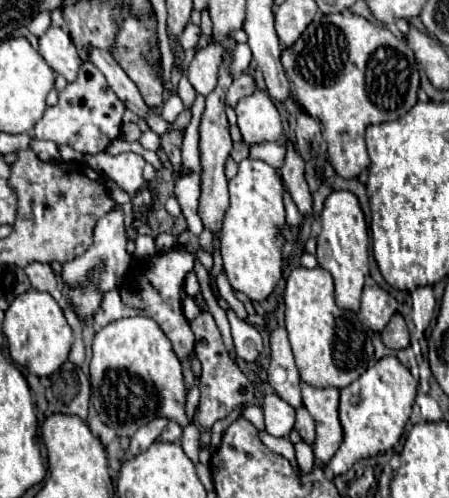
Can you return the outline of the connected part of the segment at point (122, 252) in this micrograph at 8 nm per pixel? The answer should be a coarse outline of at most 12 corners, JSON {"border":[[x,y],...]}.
{"border":[[115,205],[95,225],[93,247],[63,265],[67,285],[89,269],[101,291],[115,289],[131,267],[125,215]]}

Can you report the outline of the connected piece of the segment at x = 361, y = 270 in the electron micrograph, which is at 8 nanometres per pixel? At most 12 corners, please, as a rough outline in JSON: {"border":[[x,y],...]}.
{"border":[[351,191],[325,199],[317,261],[359,311],[369,235]]}

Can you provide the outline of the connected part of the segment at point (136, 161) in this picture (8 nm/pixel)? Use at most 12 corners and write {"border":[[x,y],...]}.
{"border":[[97,153],[85,159],[129,195],[145,187],[137,153]]}

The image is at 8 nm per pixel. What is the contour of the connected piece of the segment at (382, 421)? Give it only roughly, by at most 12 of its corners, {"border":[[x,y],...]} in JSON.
{"border":[[383,357],[341,389],[329,469],[393,449],[417,381]]}

